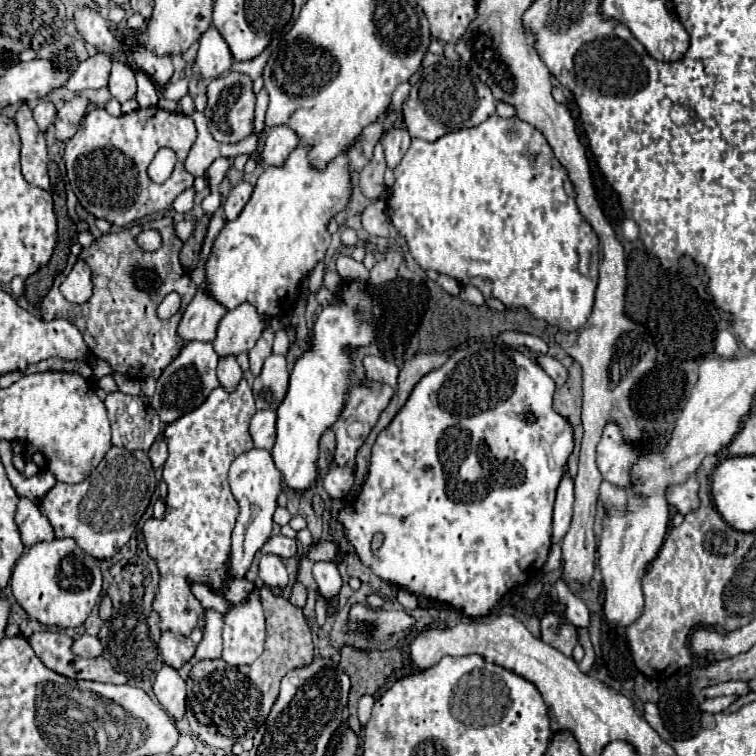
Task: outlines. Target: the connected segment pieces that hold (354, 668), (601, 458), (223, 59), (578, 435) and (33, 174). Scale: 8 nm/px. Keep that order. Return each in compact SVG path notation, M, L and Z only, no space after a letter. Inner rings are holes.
M353 646L341 648L341 666L351 676L353 688L349 694L349 726L361 738L361 724L357 720L357 700L363 694L377 692L393 670L403 666L399 648L393 650L357 650Z
M609 422L605 426L603 438L597 446L597 466L605 480L617 486L627 486L631 482L629 468L639 454L641 454L639 444L625 442L615 422Z
M211 26L199 40L197 58L193 62L193 74L199 78L217 78L231 68L233 56L227 42Z
M573 364L569 368L569 378L557 390L555 400L553 400L553 408L561 416L565 416L575 430L575 448L573 448L573 454L569 456L569 476L575 478L579 446L581 446L581 438L583 438L583 426L581 426L581 368L579 368L579 364Z
M21 104L15 116L15 124L19 128L21 136L21 170L29 184L39 186L43 190L49 190L49 176L47 176L47 144L43 138L43 132L39 132L39 126L35 124L31 116L31 108L27 104Z

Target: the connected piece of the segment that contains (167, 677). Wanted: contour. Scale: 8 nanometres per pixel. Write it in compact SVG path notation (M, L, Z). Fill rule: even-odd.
M163 666L155 678L153 692L171 718L181 720L185 716L185 680L177 670Z

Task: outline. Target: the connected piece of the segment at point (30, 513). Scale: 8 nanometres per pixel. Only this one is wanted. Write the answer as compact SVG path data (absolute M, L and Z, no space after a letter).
M21 498L17 502L15 522L19 526L21 540L23 540L25 548L31 548L37 542L51 542L55 538L49 520L39 512L37 504L33 504L31 500Z

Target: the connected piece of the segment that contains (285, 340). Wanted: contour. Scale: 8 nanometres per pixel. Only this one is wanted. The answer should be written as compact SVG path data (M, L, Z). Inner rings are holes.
M279 330L275 334L275 342L273 342L273 354L285 354L289 350L289 336L285 330Z

